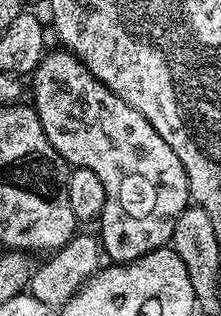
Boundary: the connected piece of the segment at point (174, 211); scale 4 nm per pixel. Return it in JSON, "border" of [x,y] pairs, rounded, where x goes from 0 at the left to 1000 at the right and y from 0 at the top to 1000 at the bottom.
{"border":[[[267,149],[253,168],[231,165],[199,165],[149,234],[149,342],[258,491],[276,491],[308,525],[439,541],[439,557],[457,563],[457,582],[475,592],[475,655],[439,703],[439,753],[480,823],[561,839],[602,820],[638,820],[638,807],[674,794],[742,785],[774,759],[796,693],[855,646],[846,557],[837,528],[819,528],[819,503],[783,491],[765,453],[710,427],[638,351],[584,339],[566,313],[462,269],[335,168],[285,149]]]}

